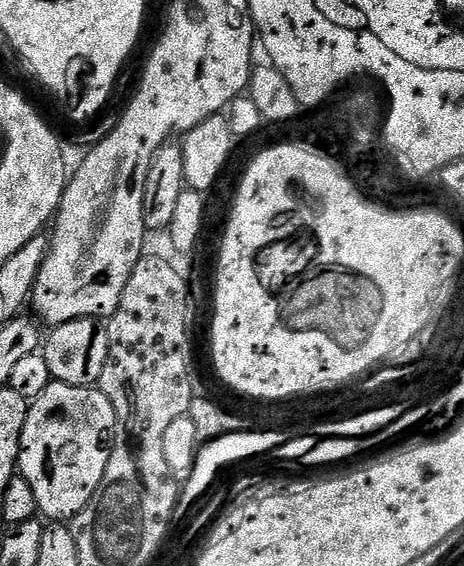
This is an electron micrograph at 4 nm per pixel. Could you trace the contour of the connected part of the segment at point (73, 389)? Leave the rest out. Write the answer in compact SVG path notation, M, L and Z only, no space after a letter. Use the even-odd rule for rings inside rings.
M53 381L29 404L20 436L18 473L30 483L41 518L68 523L90 503L102 475L106 475L106 463L118 436L116 424L118 418L110 399L96 387Z

